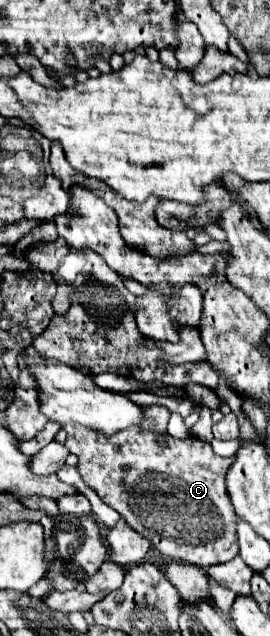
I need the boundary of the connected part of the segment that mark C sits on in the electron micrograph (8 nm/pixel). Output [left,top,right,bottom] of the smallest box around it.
[64,424,238,570]

